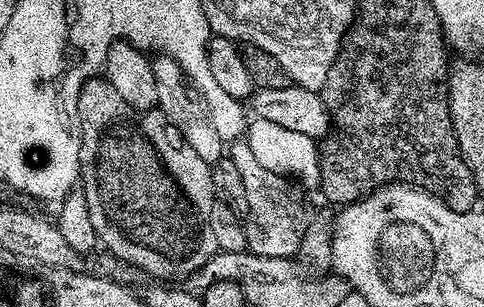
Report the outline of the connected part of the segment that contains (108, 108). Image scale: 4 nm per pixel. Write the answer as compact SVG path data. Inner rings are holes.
M92 78L84 82L79 91L77 98L77 131L79 133L79 179L81 181L81 191L87 209L89 210L89 218L93 222L93 230L95 231L98 243L103 244L110 255L116 256L124 265L132 264L135 268L140 268L143 272L148 272L151 278L160 278L162 281L171 280L174 276L186 278L192 272L196 272L201 266L205 266L205 262L209 262L209 258L213 258L215 253L219 251L217 246L217 238L213 238L213 226L209 226L209 214L211 206L215 200L215 191L213 190L213 178L211 177L211 165L206 164L196 152L193 146L189 146L189 142L185 142L185 138L181 138L181 134L177 130L177 126L173 126L173 122L168 118L166 112L158 110L140 110L129 106L129 102L125 102L125 98L120 98L117 90L113 90L113 86L105 78Z

